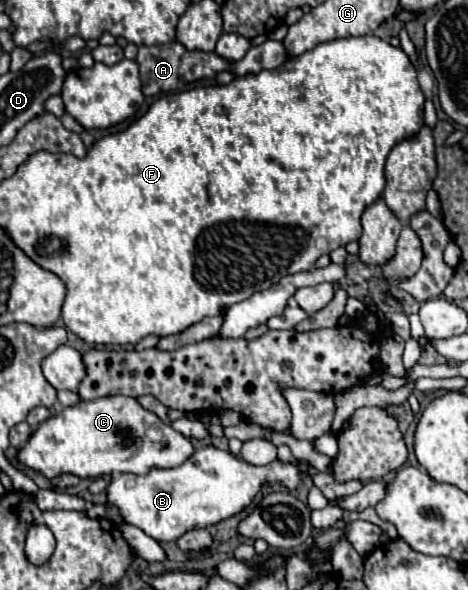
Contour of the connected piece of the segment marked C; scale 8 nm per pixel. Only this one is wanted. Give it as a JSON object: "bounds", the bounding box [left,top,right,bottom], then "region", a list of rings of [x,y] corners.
{"bounds":[18,396,192,478],"region":[[[106,396],[92,402],[82,400],[42,422],[28,444],[18,450],[18,460],[28,468],[40,470],[46,478],[64,472],[78,478],[98,478],[112,472],[146,474],[150,468],[176,468],[192,454],[190,438],[144,410],[136,398]]]}

